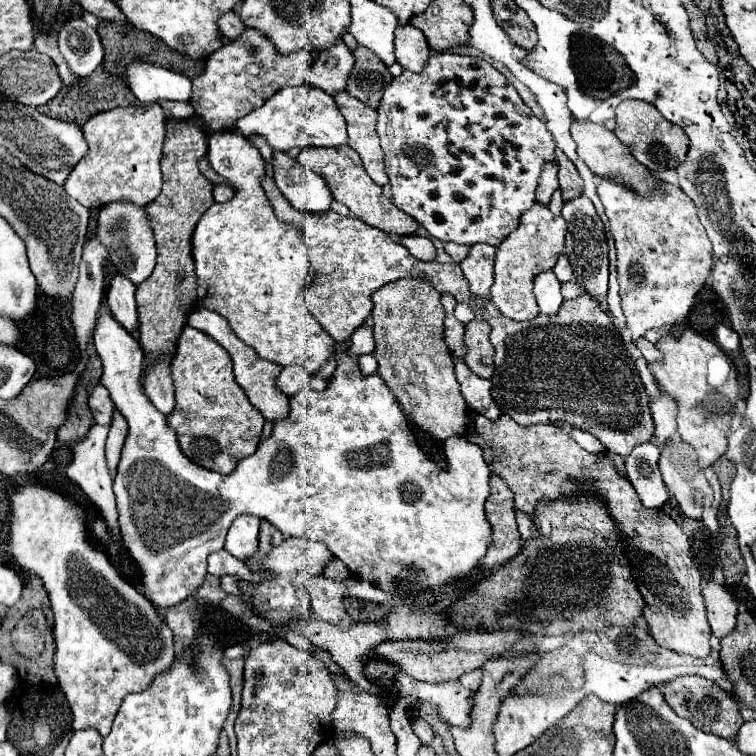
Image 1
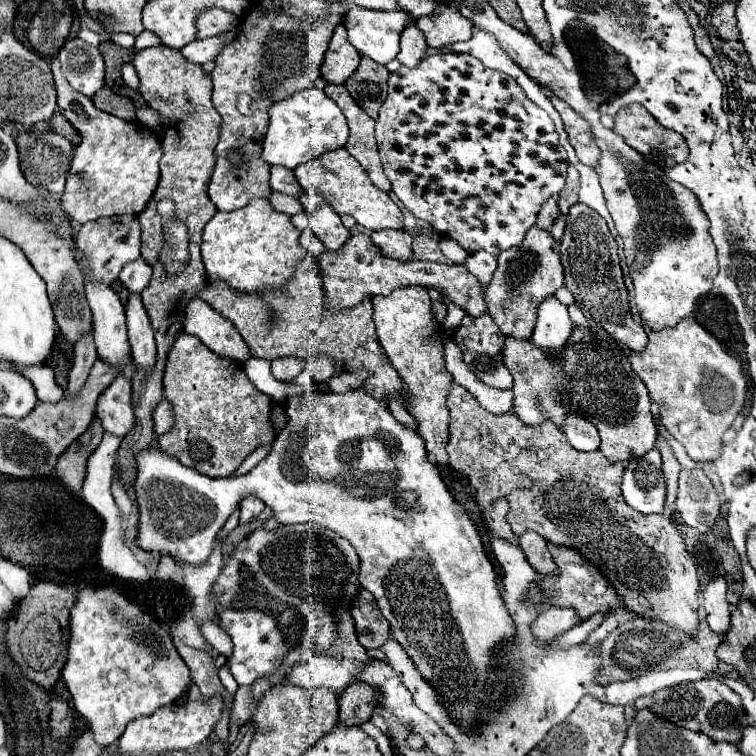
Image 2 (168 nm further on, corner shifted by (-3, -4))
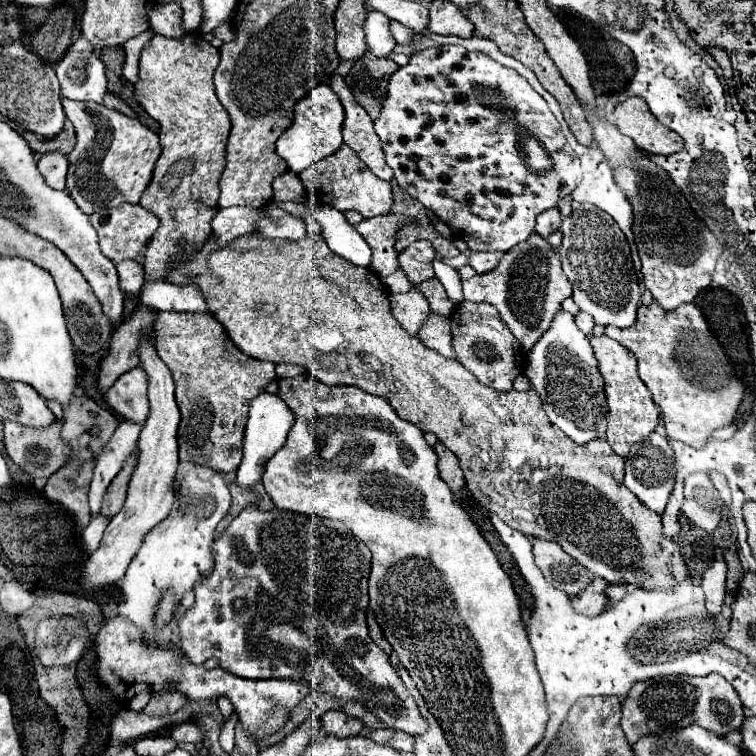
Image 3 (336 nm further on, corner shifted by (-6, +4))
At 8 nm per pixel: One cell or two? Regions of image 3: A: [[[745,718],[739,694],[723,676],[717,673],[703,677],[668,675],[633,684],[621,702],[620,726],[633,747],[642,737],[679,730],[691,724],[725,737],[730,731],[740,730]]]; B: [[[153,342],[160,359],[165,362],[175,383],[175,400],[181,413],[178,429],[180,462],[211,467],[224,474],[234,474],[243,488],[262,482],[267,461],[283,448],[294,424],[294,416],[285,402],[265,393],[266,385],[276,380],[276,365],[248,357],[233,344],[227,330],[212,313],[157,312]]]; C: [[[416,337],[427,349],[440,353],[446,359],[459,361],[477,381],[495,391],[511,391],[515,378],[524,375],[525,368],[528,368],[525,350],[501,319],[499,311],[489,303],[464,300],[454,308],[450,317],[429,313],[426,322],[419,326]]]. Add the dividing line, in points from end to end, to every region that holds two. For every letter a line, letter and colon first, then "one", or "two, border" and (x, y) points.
A: one
B: two, border (264, 392), (261, 392), (248, 405), (241, 444), (241, 460), (233, 473)
C: two, border (450, 317), (451, 346), (456, 358)

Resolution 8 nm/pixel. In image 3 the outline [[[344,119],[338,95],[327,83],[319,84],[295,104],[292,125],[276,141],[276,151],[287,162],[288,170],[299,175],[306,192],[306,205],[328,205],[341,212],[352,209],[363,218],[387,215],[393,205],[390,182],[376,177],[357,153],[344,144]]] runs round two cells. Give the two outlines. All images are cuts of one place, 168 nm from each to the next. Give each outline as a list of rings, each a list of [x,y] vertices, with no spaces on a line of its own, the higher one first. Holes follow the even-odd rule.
[[[327,83],[319,84],[295,104],[292,125],[276,141],[276,151],[288,165],[288,170],[299,175],[310,165],[336,153],[344,141],[342,126],[345,119],[343,105]]]
[[[343,144],[336,153],[325,160],[310,165],[306,171],[299,174],[299,178],[306,192],[305,204],[311,207],[328,205],[341,212],[352,209],[358,211],[363,218],[373,218],[387,215],[393,205],[390,182],[376,177],[347,144]]]

